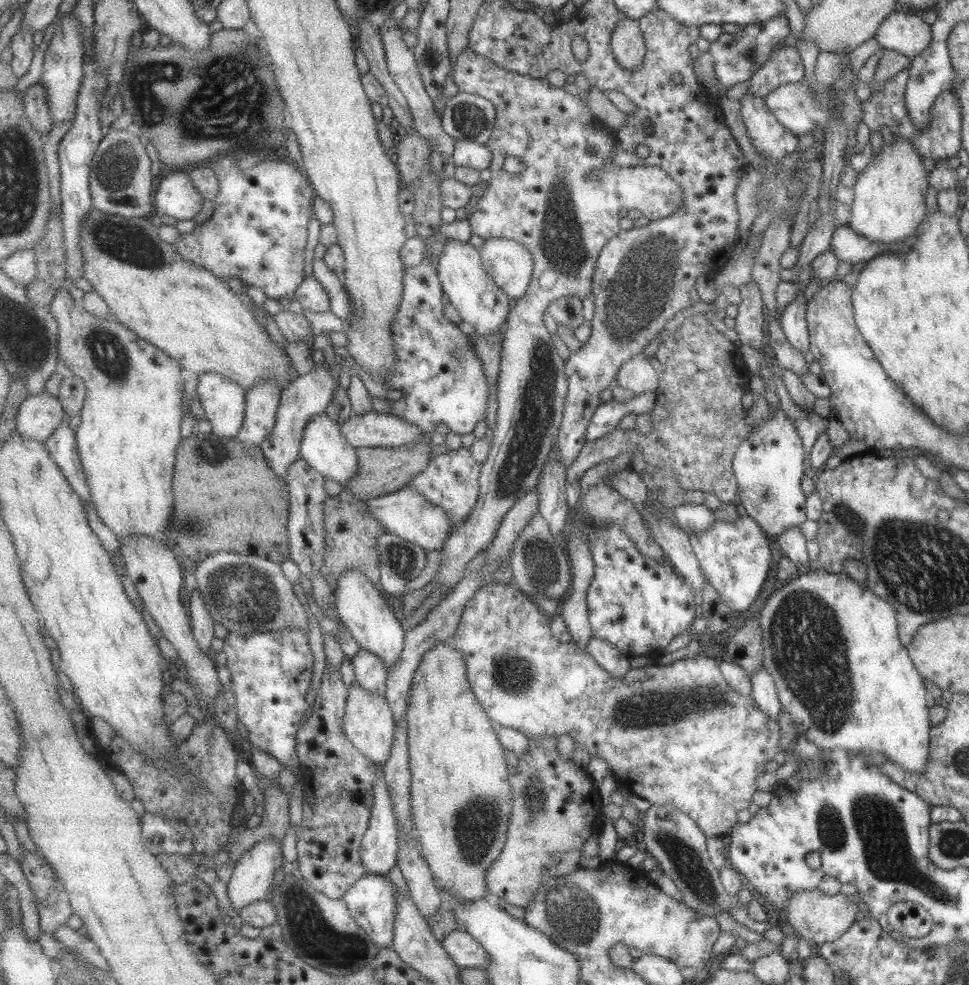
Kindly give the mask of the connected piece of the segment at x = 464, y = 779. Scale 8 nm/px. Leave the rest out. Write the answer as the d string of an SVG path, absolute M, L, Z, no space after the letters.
M440 642L440 645L429 652L424 658L421 669L415 679L413 694L411 695L409 709L410 726L410 751L412 751L412 771L414 771L413 796L414 796L414 818L420 838L424 856L439 882L439 886L444 892L450 890L454 892L462 902L474 902L474 900L488 899L488 872L490 868L497 864L498 858L502 856L507 842L510 838L512 817L514 814L515 798L514 790L510 781L510 768L508 768L508 758L506 758L506 746L502 738L498 735L496 722L488 715L482 706L482 702L473 690L473 684L469 680L469 670L464 656L458 651L452 642Z

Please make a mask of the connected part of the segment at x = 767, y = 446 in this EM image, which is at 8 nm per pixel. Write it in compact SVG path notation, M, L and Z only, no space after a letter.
M781 405L777 408L771 406L772 417L768 421L758 423L752 429L750 437L746 438L738 451L734 454L733 468L736 482L738 482L738 496L742 500L745 513L750 515L758 525L769 535L780 535L790 526L800 526L806 518L806 497L802 491L802 478L806 470L808 455L803 450L803 442L798 435L798 429L794 422L790 421L788 415L782 412Z

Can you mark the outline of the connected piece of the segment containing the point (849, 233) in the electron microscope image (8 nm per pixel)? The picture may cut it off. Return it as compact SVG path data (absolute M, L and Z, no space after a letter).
M849 225L839 226L836 235L831 241L830 251L838 257L839 262L867 262L878 255L888 252L908 252L916 242L913 236L905 242L898 243L878 243L876 241L867 240L857 234Z

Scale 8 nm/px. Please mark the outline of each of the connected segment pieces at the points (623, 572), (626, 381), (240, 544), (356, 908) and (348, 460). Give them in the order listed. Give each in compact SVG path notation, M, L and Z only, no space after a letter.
M618 524L596 530L594 536L590 536L589 545L595 564L588 594L593 636L607 640L628 658L632 658L644 654L649 657L659 656L678 634L687 633L696 618L694 592L670 562L666 559L652 560L642 554L642 550L634 546L634 542Z
M643 352L628 358L617 374L618 384L634 394L654 391L660 384L660 370L653 368L650 360L652 356L645 356Z
M196 432L184 438L177 464L178 508L176 518L173 517L170 524L169 538L174 547L176 544L182 549L187 560L194 558L202 563L222 551L258 554L282 564L292 557L289 522L280 522L280 516L286 510L284 506L291 510L291 487L272 469L262 446L250 446L244 441L224 438L214 432Z
M367 874L346 893L350 910L354 918L369 932L383 948L393 948L394 939L397 938L396 916L398 916L398 893L394 882L387 875Z
M326 412L322 416L316 416L308 424L301 454L316 470L320 470L328 479L335 480L344 487L350 480L354 480L354 476L360 474L359 450L346 438L343 426L332 420Z

